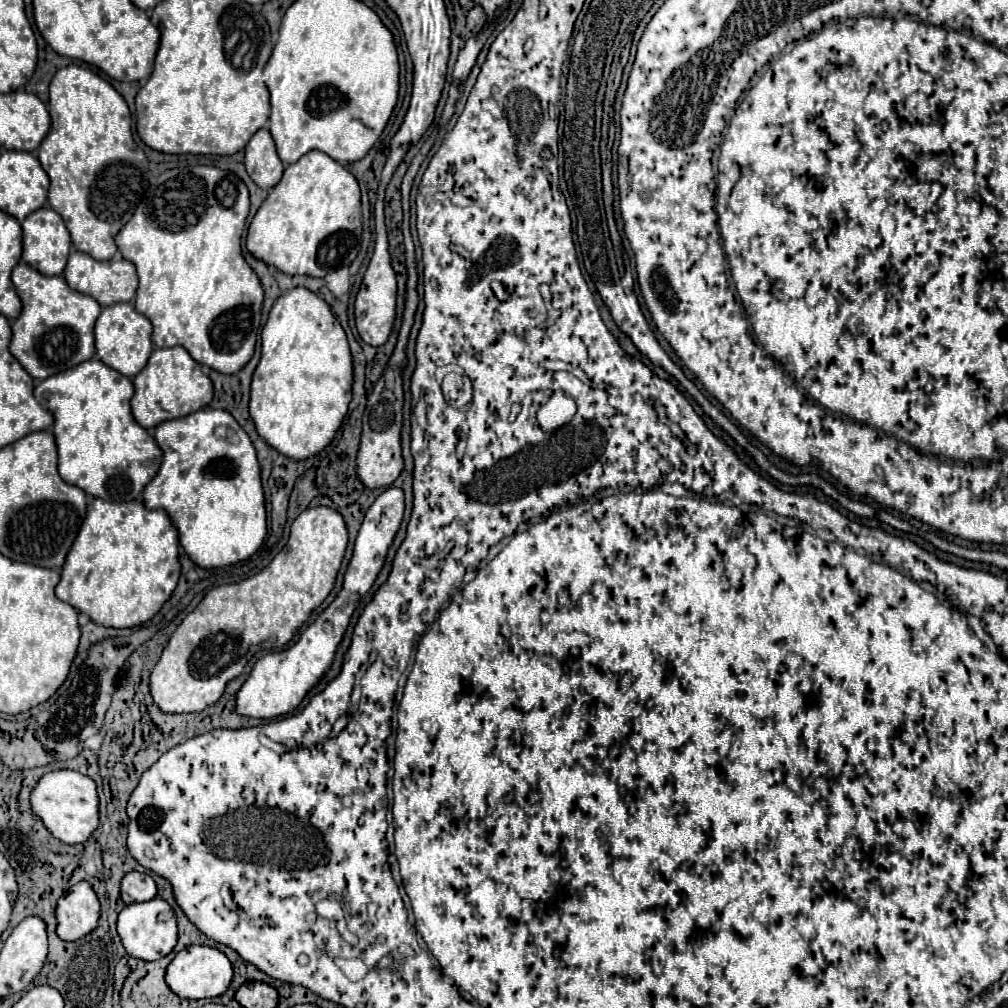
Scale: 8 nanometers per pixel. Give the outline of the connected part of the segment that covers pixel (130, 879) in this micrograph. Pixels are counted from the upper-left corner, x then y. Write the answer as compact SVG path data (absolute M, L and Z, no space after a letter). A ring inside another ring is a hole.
M129 872L121 882L121 898L125 904L153 900L157 896L157 884L149 874Z

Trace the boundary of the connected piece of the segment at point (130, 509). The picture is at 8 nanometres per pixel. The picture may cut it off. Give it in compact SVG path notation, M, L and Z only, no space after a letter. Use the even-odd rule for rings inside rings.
M93 498L87 506L87 518L67 554L61 582L55 588L59 600L91 616L93 622L111 628L133 628L149 622L171 598L181 576L179 532L165 510L147 510L143 502L107 502Z

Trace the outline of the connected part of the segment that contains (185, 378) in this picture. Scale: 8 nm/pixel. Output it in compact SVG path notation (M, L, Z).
M183 346L153 350L147 366L133 378L133 384L135 396L131 400L131 410L135 420L147 430L155 428L165 420L197 412L213 400L213 384L209 376L203 374L201 366L191 358L191 354Z

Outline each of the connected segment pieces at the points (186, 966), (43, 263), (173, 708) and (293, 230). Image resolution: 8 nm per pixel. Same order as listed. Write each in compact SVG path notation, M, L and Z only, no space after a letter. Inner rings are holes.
M189 946L185 950L181 950L169 964L167 968L167 976L165 976L169 988L181 996L181 998L189 998L189 1000L199 1000L199 998L215 998L227 992L227 988L233 982L233 966L229 962L229 958L217 950L217 948L209 948L209 946Z
M39 208L33 214L29 214L23 220L23 262L33 266L45 276L59 276L65 270L69 248L71 248L71 236L65 228L63 218L53 208Z
M315 506L315 508L303 510L303 512L295 518L295 522L291 524L289 552L277 554L277 556L273 558L273 562L271 562L267 568L263 568L261 572L257 572L255 576L251 576L251 578L247 578L247 580L243 580L243 582L237 582L237 584L225 584L225 586L213 588L213 590L201 600L201 604L199 604L191 614L185 616L185 620L179 624L179 628L177 628L177 630L173 632L173 636L169 638L169 644L165 646L165 650L163 650L163 654L161 654L161 660L157 662L157 666L155 666L153 672L151 672L151 696L153 696L155 704L157 704L163 712L167 712L167 714L175 714L175 712L177 712L177 714L181 714L181 712L201 712L203 708L215 704L215 702L221 698L221 694L225 692L227 682L233 680L233 678L237 678L237 676L243 672L245 664L253 658L255 652L267 648L269 644L273 644L273 646L285 646L285 644L293 638L293 634L307 622L307 618L311 616L311 612L313 612L317 606L321 606L323 600L325 600L325 598L329 596L329 592L333 590L337 572L339 572L339 568L341 568L341 562L343 562L343 556L345 556L345 550L347 550L347 544L349 544L347 526L345 526L343 516L341 516L337 510L327 508L327 506Z
M311 150L295 164L287 166L281 182L271 188L269 196L249 224L245 246L255 258L275 266L285 274L307 274L323 278L355 260L361 244L361 230L361 194L355 176L325 152Z

